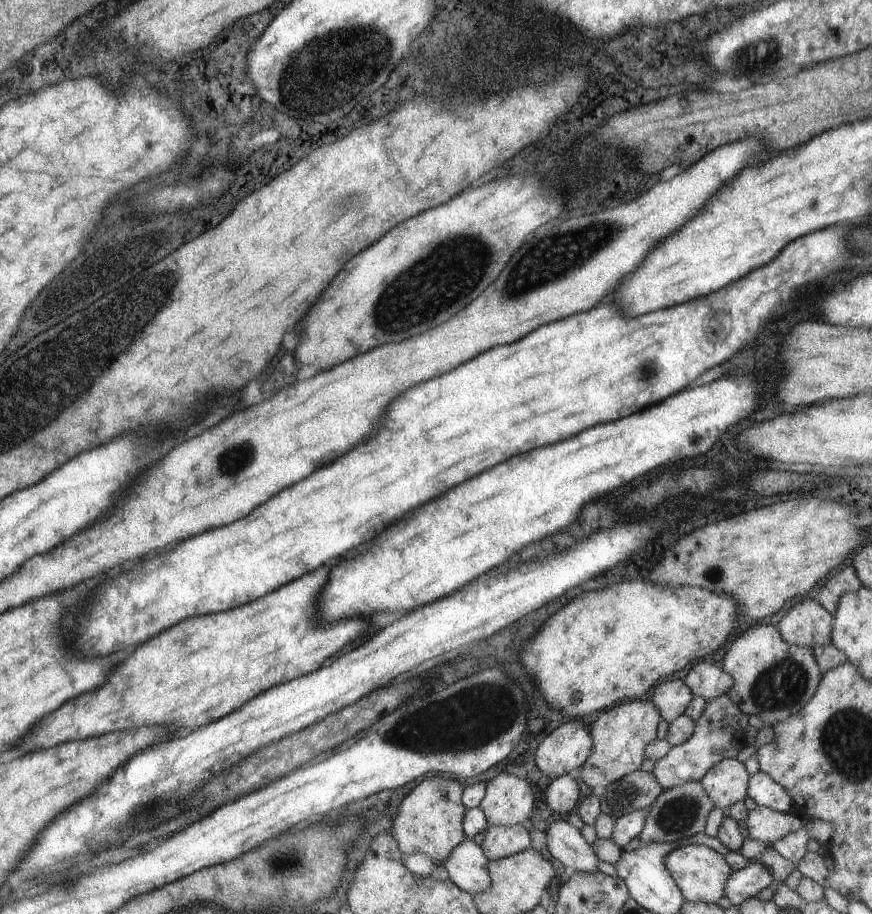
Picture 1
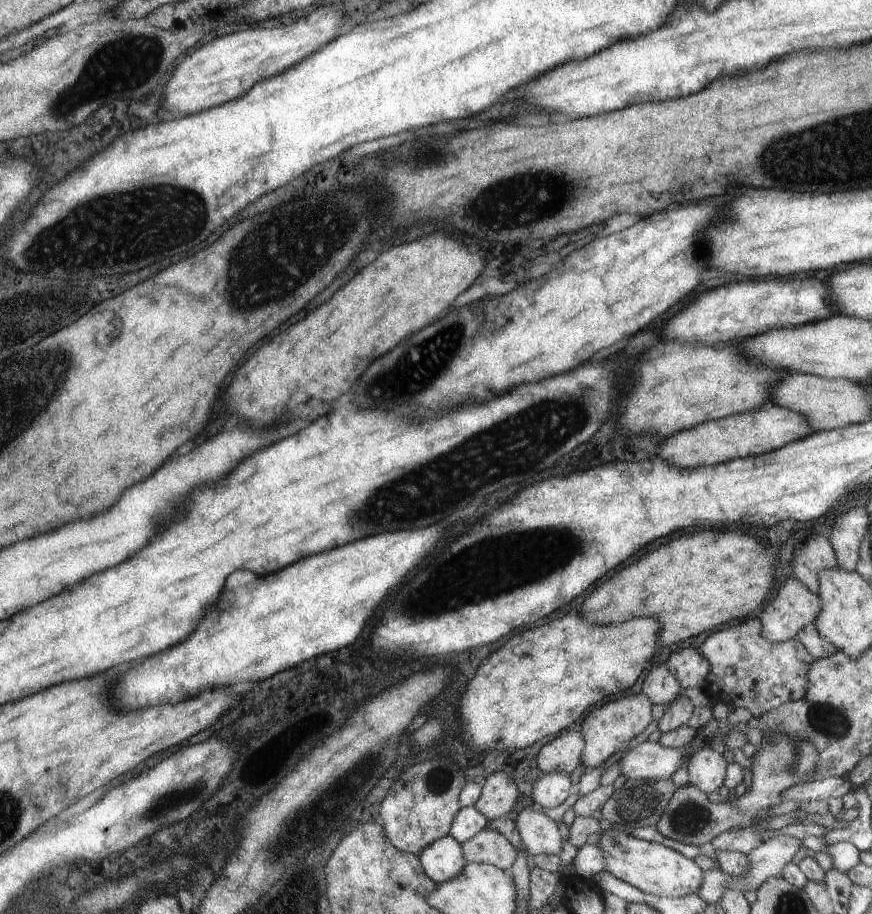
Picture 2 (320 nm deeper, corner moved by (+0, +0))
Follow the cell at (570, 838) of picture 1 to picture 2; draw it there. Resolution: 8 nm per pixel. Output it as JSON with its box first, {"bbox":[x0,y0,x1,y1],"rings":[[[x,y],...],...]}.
{"bbox":[514,806,561,856],"rings":[[[532,806],[523,807],[514,821],[520,839],[531,856],[535,854],[556,854],[561,851],[561,836],[557,823]]]}

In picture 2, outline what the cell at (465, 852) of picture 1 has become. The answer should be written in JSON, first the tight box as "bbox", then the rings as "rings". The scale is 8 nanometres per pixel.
{"bbox":[417,834,467,885],"rings":[[[449,834],[423,847],[417,857],[423,872],[437,885],[453,879],[467,863],[463,858],[461,843]]]}

